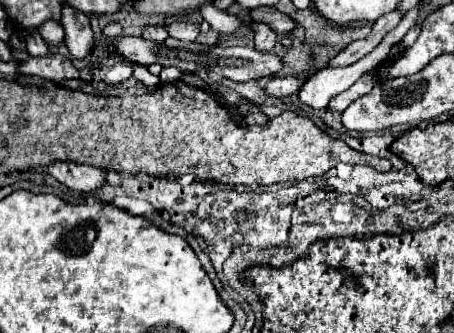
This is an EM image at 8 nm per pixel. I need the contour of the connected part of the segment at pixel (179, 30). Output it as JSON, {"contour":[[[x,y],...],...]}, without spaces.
{"contour":[[[172,22],[166,30],[172,38],[184,40],[184,42],[194,42],[196,36],[200,34],[200,26],[194,22]]]}

